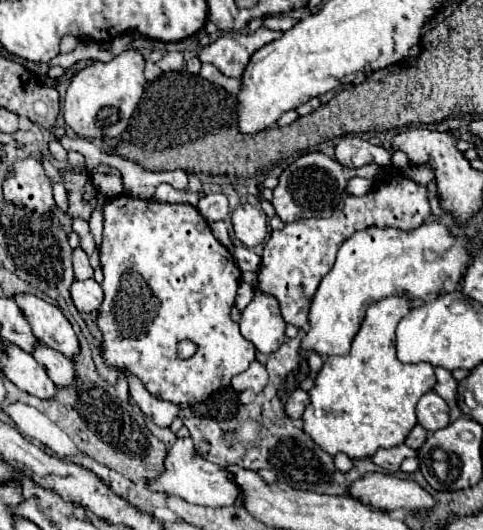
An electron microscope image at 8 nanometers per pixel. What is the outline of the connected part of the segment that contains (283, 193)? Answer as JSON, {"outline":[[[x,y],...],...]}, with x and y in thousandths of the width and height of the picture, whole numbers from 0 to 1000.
{"outline":[[[652,285],[652,289],[636,289],[627,296],[619,296],[615,304],[607,304],[578,334],[578,349],[565,357],[565,391],[569,402],[582,409],[586,421],[602,421],[602,417],[619,417],[627,409],[681,409],[710,379],[714,372],[714,349],[727,334],[743,330],[756,338],[776,338],[785,326],[785,315],[776,308],[752,311],[743,319],[718,319],[710,311],[702,311],[698,304],[689,304],[685,296]]]}

